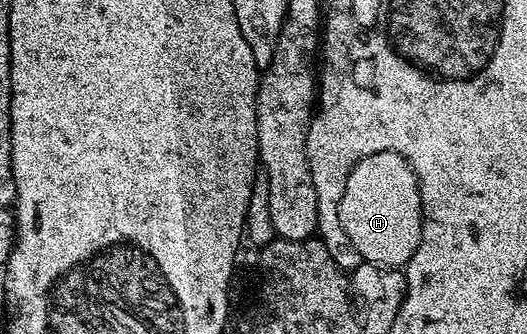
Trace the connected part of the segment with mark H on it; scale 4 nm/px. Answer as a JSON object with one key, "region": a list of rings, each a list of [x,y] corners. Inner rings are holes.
{"region":[[[377,152],[351,167],[338,206],[339,227],[366,263],[401,268],[412,258],[423,231],[419,184],[400,154]]]}

